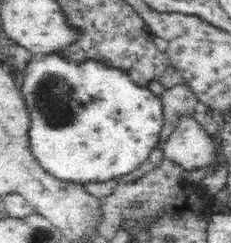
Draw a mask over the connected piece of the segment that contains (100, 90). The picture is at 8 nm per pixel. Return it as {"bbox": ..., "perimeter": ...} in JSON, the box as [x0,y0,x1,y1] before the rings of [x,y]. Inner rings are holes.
{"bbox":[20,54,164,182],"perimeter":[[[50,54],[26,67],[20,88],[30,111],[30,145],[44,170],[58,180],[106,182],[136,170],[159,146],[164,126],[164,103],[147,87],[139,86],[123,70],[95,60],[74,61]]]}

